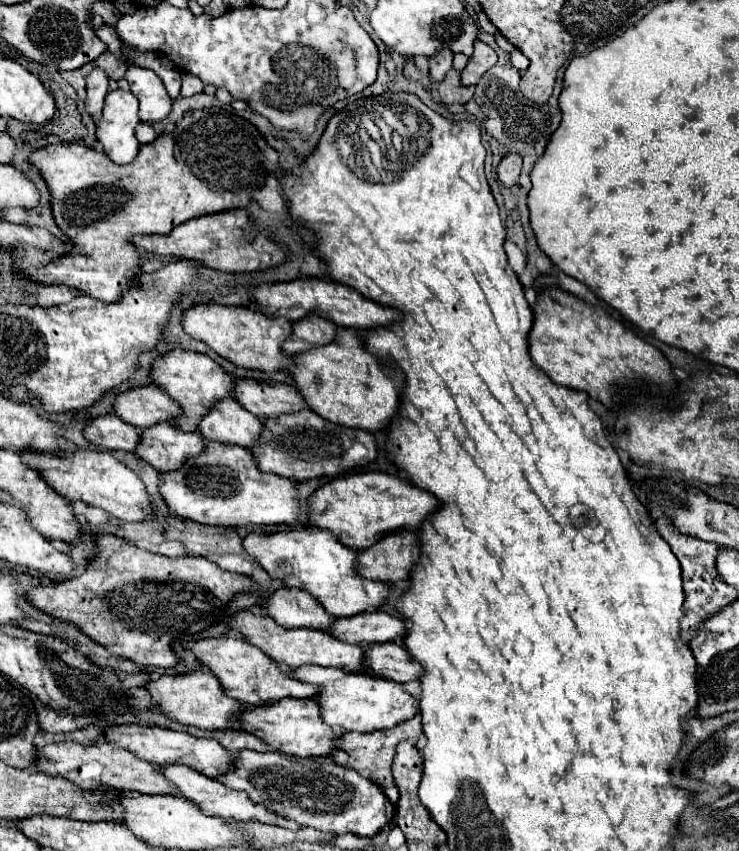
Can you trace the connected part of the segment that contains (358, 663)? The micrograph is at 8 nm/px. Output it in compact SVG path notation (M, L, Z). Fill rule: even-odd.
M243 610L231 616L229 628L237 630L243 634L243 638L263 650L271 660L277 664L297 668L303 664L317 664L317 666L331 666L331 668L341 668L347 672L363 672L363 648L345 644L327 632L321 630L309 630L309 628L283 628L275 620L263 614L253 614L251 610Z

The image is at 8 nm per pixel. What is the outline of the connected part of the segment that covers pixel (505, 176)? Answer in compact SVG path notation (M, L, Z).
M507 154L497 166L497 176L503 182L503 186L507 186L507 188L517 184L519 172L521 172L521 158L519 158L519 154Z

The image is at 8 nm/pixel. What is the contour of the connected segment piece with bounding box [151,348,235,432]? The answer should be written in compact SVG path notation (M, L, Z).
M175 348L163 354L161 358L157 358L151 364L151 374L153 374L153 382L181 406L183 414L175 418L173 424L183 432L195 432L199 418L207 414L209 406L213 406L217 400L225 396L231 396L235 386L235 378L227 374L219 364L215 364L209 356L191 350L181 350L181 348Z

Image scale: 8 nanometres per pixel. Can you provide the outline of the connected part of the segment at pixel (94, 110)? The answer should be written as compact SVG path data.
M93 68L87 74L87 98L85 98L85 110L93 116L95 124L101 118L101 108L103 108L103 100L105 94L109 90L109 78L107 72L103 68Z

